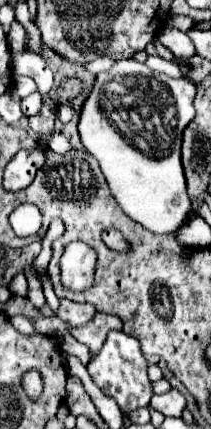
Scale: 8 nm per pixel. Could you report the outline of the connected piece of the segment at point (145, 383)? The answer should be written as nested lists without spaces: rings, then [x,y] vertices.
[[[112,331],[108,335],[104,347],[100,349],[100,353],[90,361],[88,373],[90,373],[92,381],[100,387],[100,391],[118,403],[122,413],[130,413],[140,407],[148,407],[150,399],[154,395],[152,383],[146,375],[146,367],[148,367],[148,363],[140,351],[138,339],[126,335],[124,331]]]

